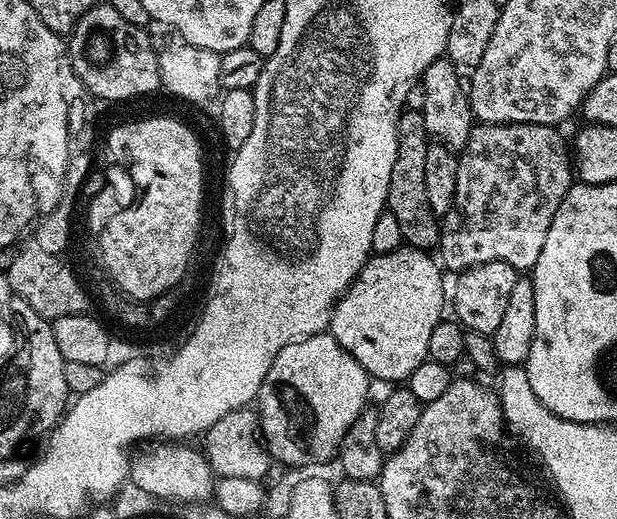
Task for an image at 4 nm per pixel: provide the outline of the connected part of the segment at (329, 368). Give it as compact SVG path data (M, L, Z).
M328 331L297 340L283 346L263 378L263 386L257 391L255 411L259 417L259 431L263 443L269 449L270 457L281 464L290 464L293 468L305 468L308 464L325 464L338 455L347 430L359 418L361 411L367 407L365 400L369 396L369 373L339 346L337 339Z

